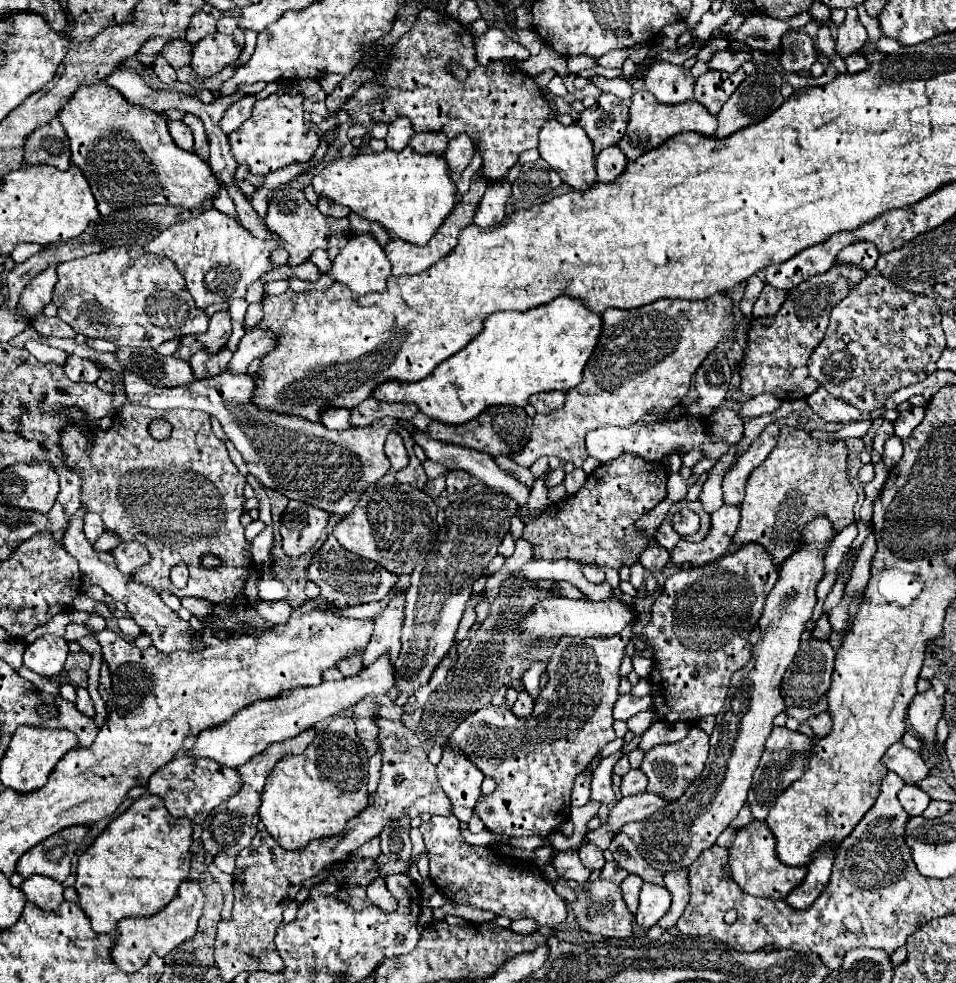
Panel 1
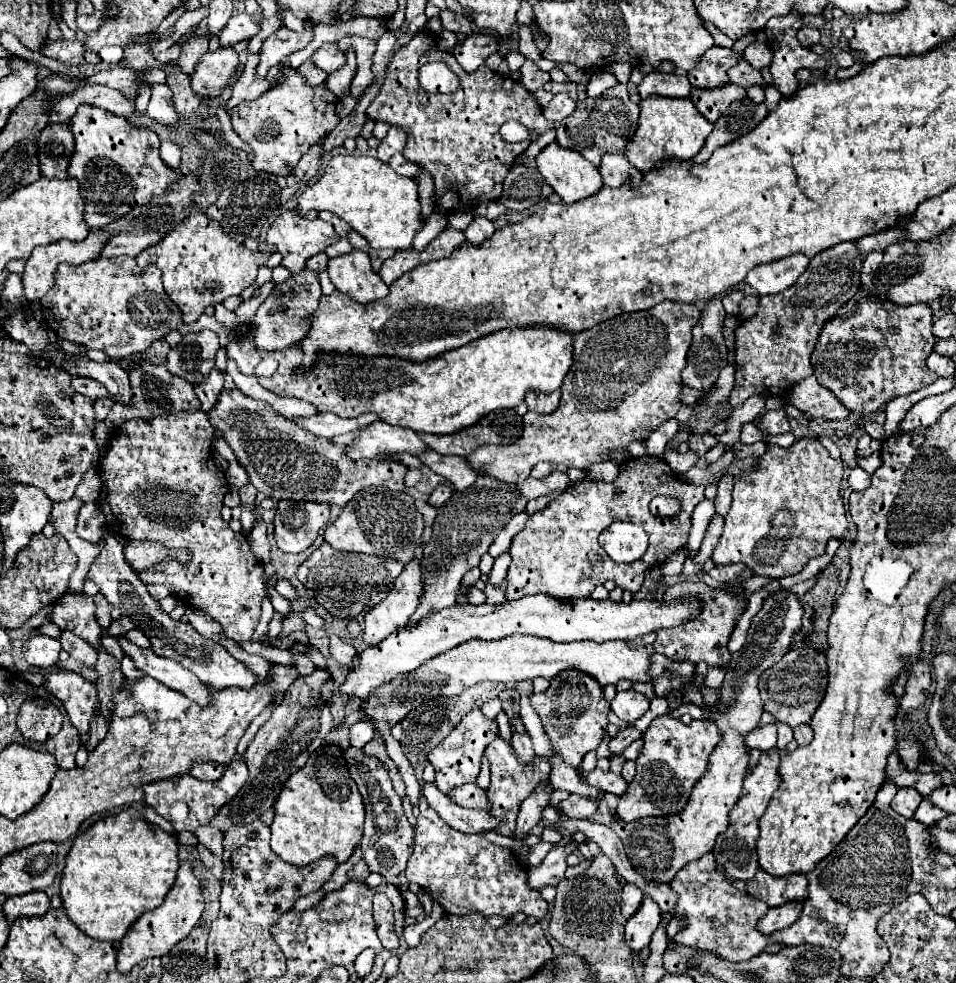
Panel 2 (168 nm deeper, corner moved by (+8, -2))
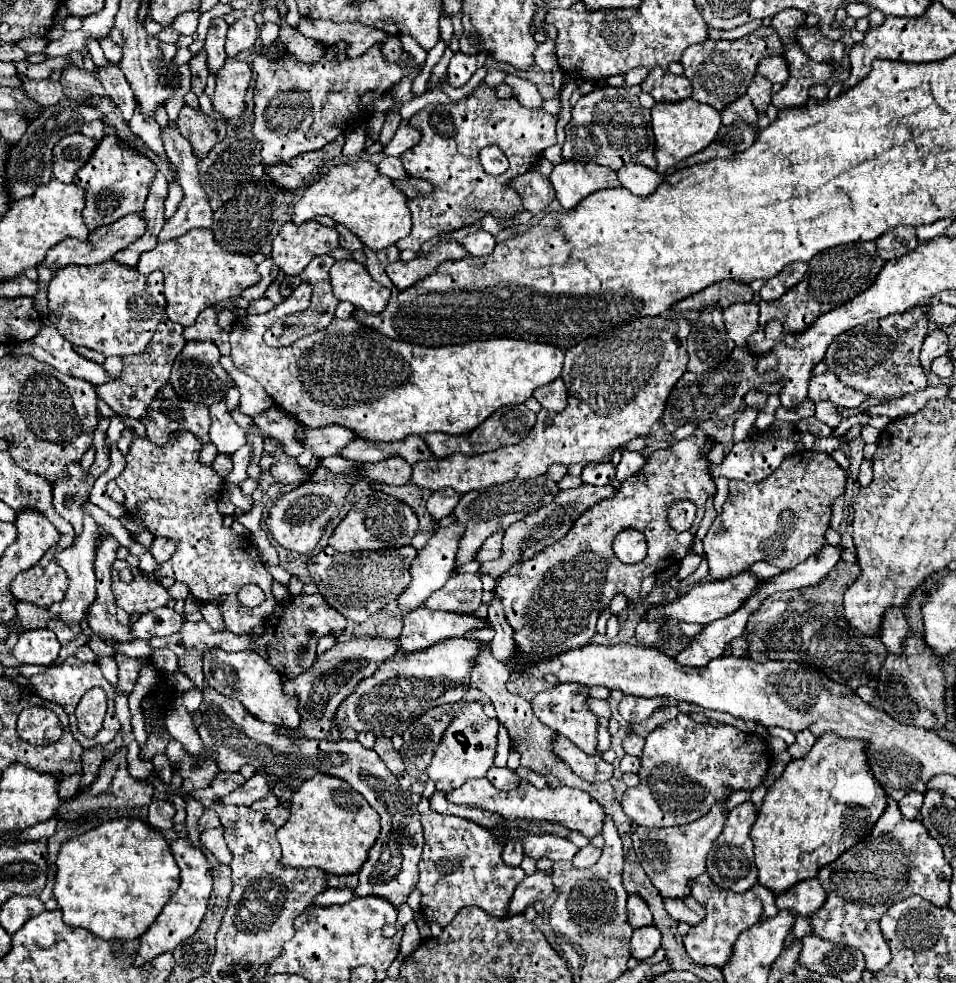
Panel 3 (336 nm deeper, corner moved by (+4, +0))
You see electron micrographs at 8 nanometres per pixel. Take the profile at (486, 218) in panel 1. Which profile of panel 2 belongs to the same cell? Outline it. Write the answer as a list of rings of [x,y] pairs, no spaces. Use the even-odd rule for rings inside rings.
[[[475,216],[473,222],[465,228],[465,238],[467,238],[467,242],[471,242],[471,244],[479,244],[479,242],[483,242],[485,238],[489,238],[493,232],[495,232],[495,226],[493,226],[493,222],[491,222],[489,218],[485,218],[485,216]]]

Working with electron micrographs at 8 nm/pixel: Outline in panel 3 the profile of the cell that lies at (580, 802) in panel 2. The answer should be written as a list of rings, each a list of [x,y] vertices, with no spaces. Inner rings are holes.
[[[477,778],[477,780],[467,780],[463,786],[459,786],[455,792],[447,794],[451,802],[455,804],[475,804],[475,806],[483,806],[491,812],[499,812],[503,818],[507,820],[539,820],[539,822],[549,822],[549,824],[559,824],[567,830],[575,830],[581,832],[585,838],[593,838],[599,836],[603,830],[603,822],[605,822],[605,814],[599,806],[599,802],[591,796],[587,796],[587,792],[579,790],[579,788],[567,788],[567,786],[559,786],[559,788],[535,788],[533,784],[527,784],[527,780],[519,780],[517,788],[513,790],[497,790],[487,778]]]

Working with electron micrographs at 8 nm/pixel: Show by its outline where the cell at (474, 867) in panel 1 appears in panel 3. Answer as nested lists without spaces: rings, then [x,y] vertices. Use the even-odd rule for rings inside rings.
[[[423,798],[417,806],[423,824],[423,856],[419,860],[419,892],[421,914],[427,922],[437,922],[445,928],[455,914],[465,906],[479,906],[489,916],[507,916],[507,902],[511,900],[517,884],[525,878],[521,868],[509,868],[501,860],[503,846],[477,824],[471,824],[457,816],[443,816],[429,808]]]

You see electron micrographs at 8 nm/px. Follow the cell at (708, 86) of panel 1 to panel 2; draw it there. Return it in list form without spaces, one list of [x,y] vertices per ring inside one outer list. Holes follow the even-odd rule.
[[[725,84],[717,88],[693,88],[691,90],[691,102],[695,108],[707,118],[717,120],[733,100],[739,100],[745,96],[745,90],[735,84]]]

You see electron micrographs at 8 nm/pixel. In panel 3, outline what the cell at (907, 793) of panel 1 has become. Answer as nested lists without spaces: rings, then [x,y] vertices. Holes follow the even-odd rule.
[[[911,792],[911,794],[907,794],[907,796],[899,802],[899,810],[901,810],[901,814],[903,814],[907,820],[911,820],[911,818],[917,818],[921,804],[923,804],[923,794]]]

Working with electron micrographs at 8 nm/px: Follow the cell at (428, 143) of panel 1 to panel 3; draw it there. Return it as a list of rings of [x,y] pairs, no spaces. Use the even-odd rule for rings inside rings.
[[[383,158],[377,164],[377,168],[379,168],[379,174],[383,174],[383,176],[387,176],[391,180],[405,178],[407,176],[407,172],[401,168],[401,160],[399,158]]]

